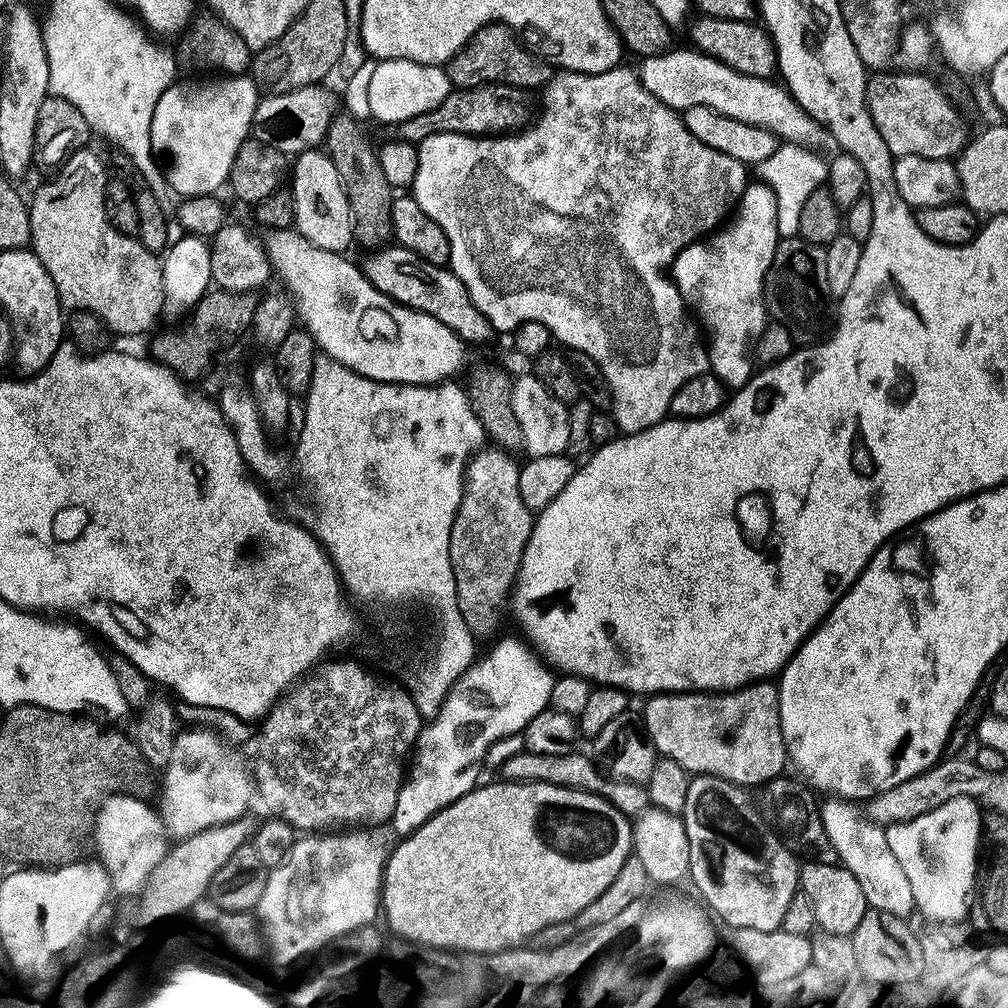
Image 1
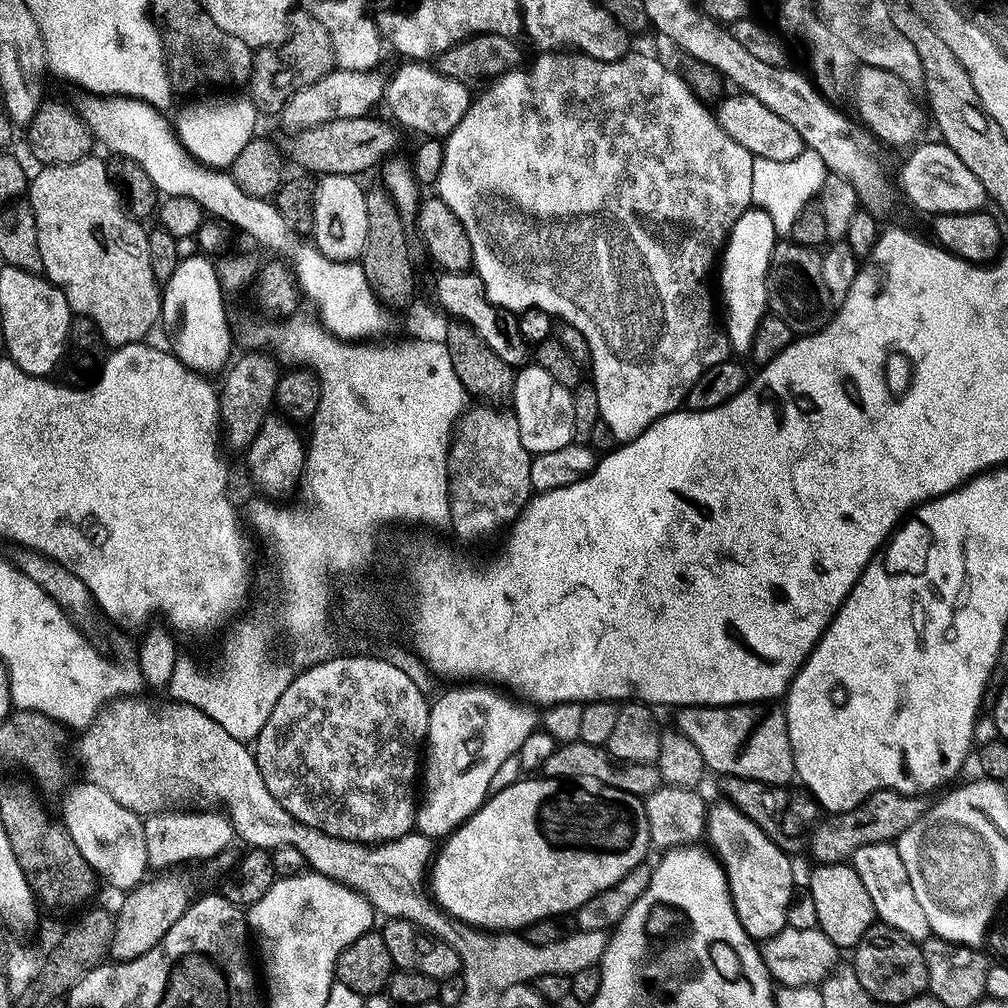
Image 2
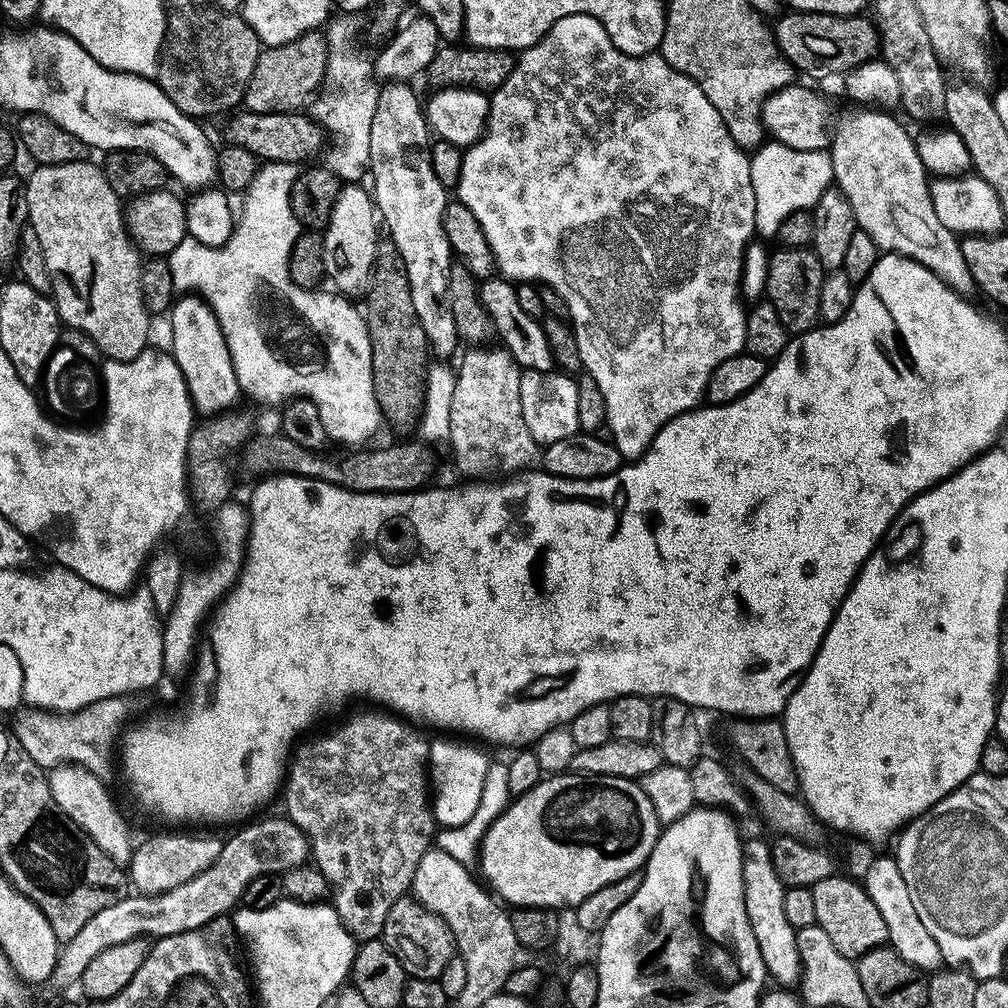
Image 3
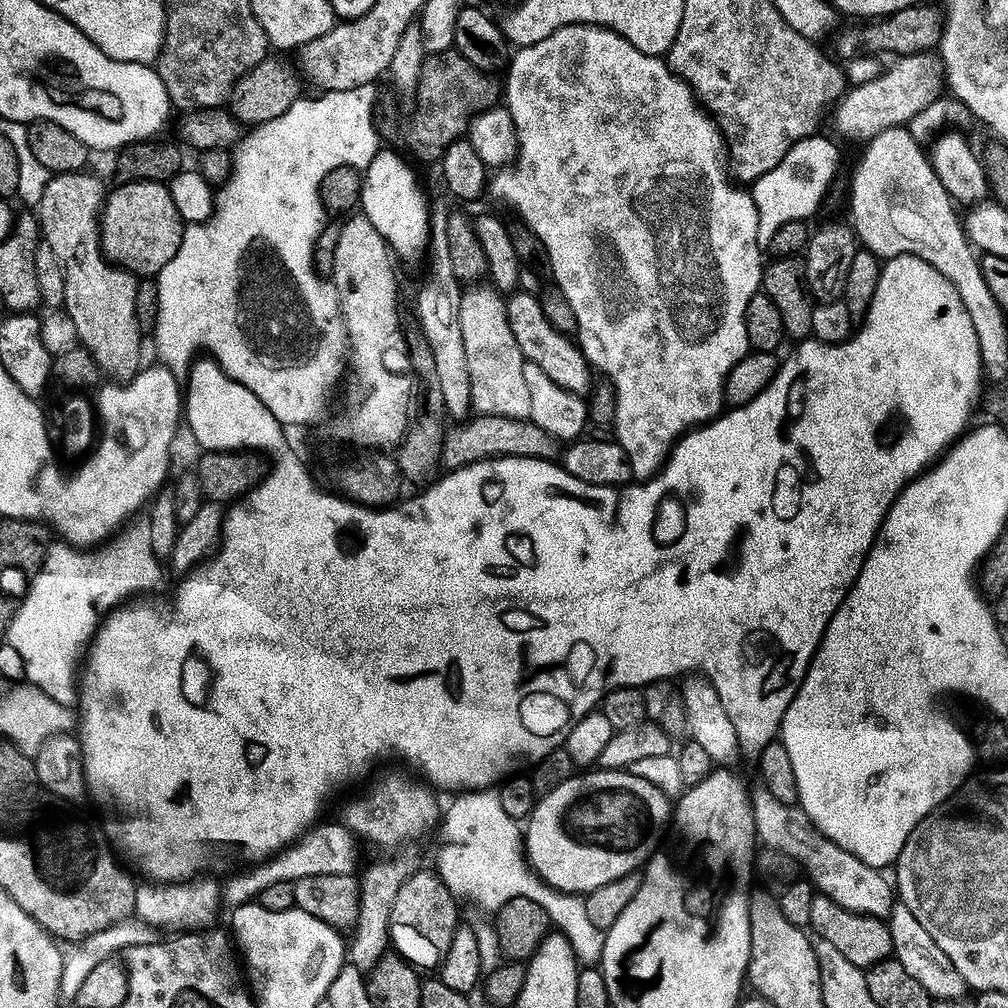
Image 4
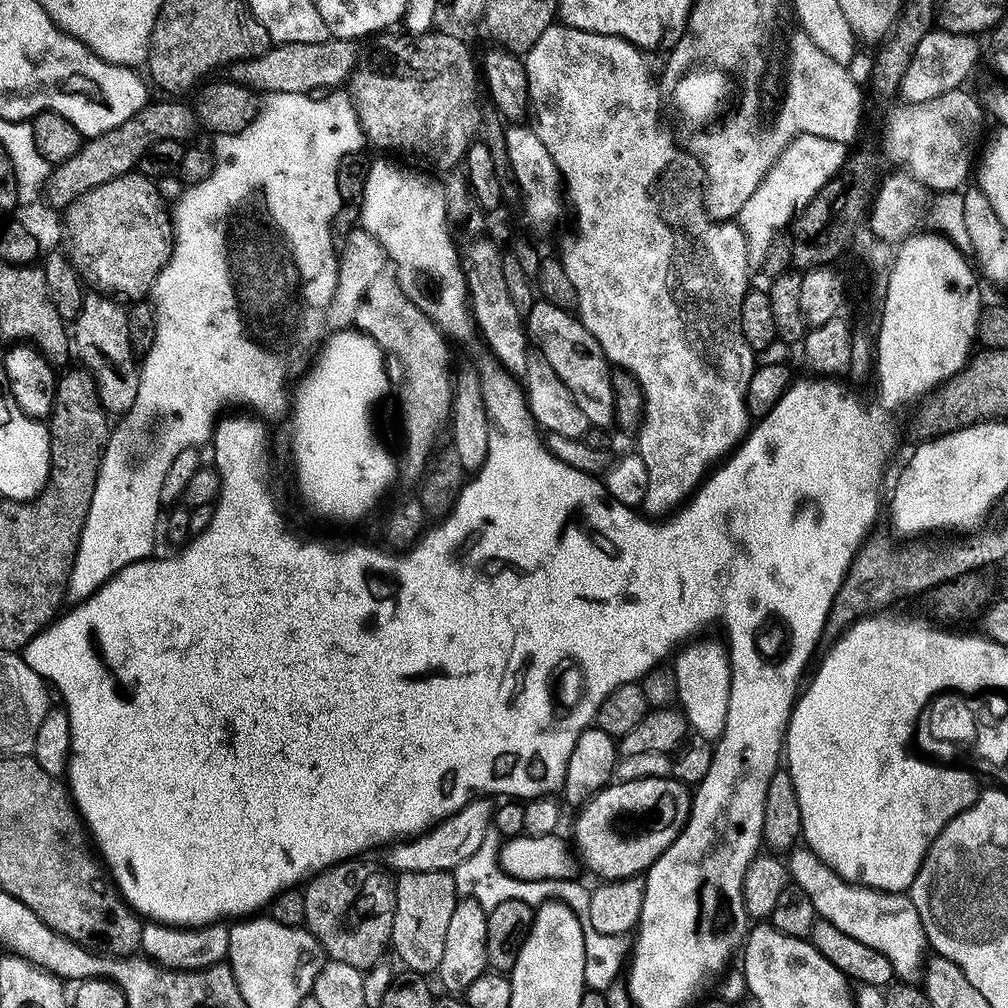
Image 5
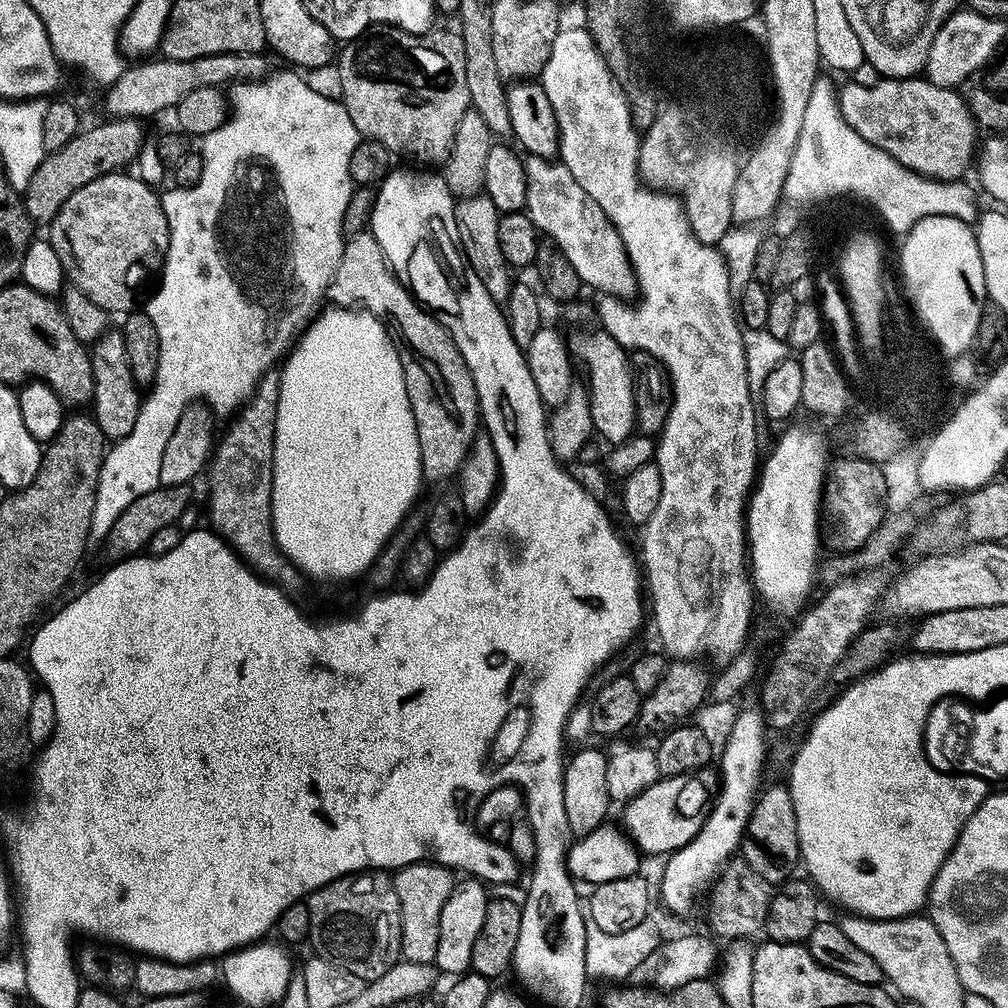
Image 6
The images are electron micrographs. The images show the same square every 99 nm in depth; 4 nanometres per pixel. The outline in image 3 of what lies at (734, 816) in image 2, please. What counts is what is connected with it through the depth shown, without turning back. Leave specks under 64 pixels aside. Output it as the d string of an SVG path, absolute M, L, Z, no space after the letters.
M760 840L747 841L744 844L744 897L750 930L754 930L754 938L758 938L758 950L769 977L773 981L776 979L777 985L792 986L800 978L800 951L796 941L798 930L790 918L786 918L785 891L786 885L780 881L780 875L774 868L771 847Z

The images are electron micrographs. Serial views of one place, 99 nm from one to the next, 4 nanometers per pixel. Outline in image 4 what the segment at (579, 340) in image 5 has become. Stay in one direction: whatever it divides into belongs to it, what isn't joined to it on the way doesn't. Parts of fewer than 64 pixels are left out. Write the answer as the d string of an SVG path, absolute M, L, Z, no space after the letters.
M517 290L507 297L506 303L510 330L514 330L518 350L522 350L525 361L534 366L542 366L542 371L567 392L587 397L593 389L594 369L584 356L579 343L569 333L559 332L554 330L554 326L550 326L550 322L542 314L539 295Z

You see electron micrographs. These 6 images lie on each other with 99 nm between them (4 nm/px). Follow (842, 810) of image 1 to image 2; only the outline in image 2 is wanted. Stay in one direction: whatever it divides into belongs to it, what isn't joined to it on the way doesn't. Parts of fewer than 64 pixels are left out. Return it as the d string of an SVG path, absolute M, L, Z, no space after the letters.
M895 843L864 845L853 853L850 865L858 873L866 890L869 891L877 919L881 923L894 926L900 933L906 934L919 944L931 937L931 928L926 914L923 913L923 907L919 905L913 887L910 886L909 875L906 874L905 864L902 863Z

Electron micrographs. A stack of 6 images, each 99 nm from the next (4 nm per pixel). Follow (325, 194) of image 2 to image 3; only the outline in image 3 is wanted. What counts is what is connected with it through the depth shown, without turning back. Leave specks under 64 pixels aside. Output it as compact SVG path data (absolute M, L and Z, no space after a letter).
M352 184L341 187L338 202L328 219L328 225L322 230L324 241L324 274L337 284L341 293L363 293L371 278L372 268L376 264L378 239L376 240L378 213L367 187L359 188Z

